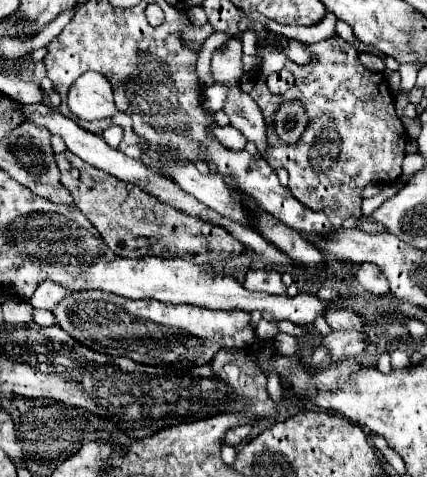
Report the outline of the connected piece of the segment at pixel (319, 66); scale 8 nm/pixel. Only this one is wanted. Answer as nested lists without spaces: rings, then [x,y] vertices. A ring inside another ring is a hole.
[[[274,35],[262,39],[262,45],[256,47],[256,57],[262,59],[258,69],[262,79],[268,79],[272,73],[282,69],[288,69],[294,75],[294,85],[286,93],[270,93],[266,81],[256,81],[250,93],[262,109],[266,121],[268,149],[264,159],[272,169],[284,167],[290,177],[288,189],[292,195],[310,209],[324,211],[338,229],[344,217],[362,215],[360,203],[362,189],[366,185],[398,181],[406,147],[406,131],[394,111],[394,97],[388,81],[382,77],[382,73],[372,73],[362,65],[358,61],[358,51],[350,43],[340,37],[332,37],[306,45],[306,49],[316,55],[316,61],[300,67],[282,53],[280,41],[284,41],[284,37]],[[270,47],[276,47],[278,51],[270,51]],[[290,99],[304,101],[310,115],[308,129],[296,145],[284,145],[272,129],[274,113],[280,101]]]

